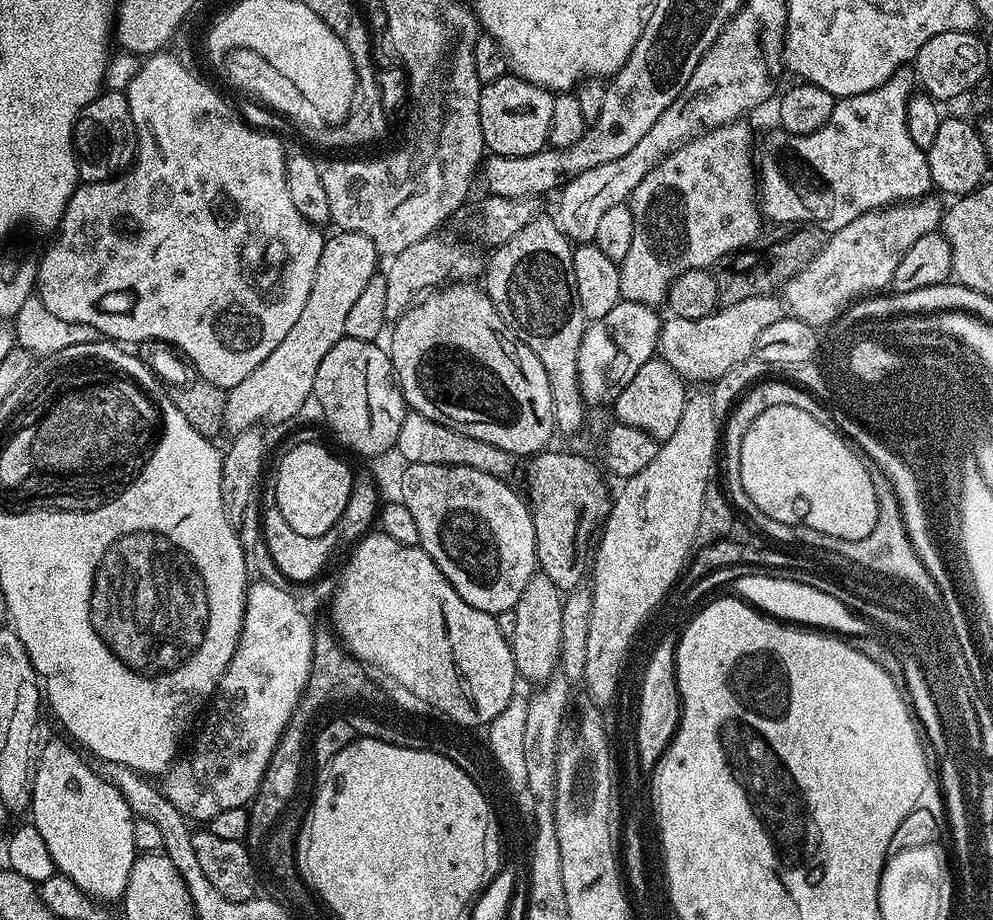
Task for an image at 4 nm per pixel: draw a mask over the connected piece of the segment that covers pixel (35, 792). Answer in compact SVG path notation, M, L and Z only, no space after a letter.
M60 740L50 741L44 749L41 747L31 773L30 822L38 834L42 834L46 850L50 852L59 875L70 878L74 886L97 902L119 901L130 878L130 866L134 866L138 855L134 846L134 813L124 797L107 780L93 769L92 772Z

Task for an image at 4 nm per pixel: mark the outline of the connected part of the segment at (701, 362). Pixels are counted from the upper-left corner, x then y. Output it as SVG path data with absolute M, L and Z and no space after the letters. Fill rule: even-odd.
M769 294L767 296L751 296L746 298L746 302L734 302L721 307L706 318L691 320L672 316L668 320L665 319L660 325L659 359L670 362L670 366L674 366L674 370L678 370L678 374L683 376L685 381L708 380L707 382L715 382L719 376L726 374L726 370L730 370L730 366L738 366L738 362L749 359L758 342L758 334L762 334L762 330L766 330L766 326L778 322L785 314L786 309L783 303L775 295Z

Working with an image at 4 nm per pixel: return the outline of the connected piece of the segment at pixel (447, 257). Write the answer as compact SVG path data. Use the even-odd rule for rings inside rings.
M433 234L422 238L422 242L414 242L414 246L406 246L406 250L391 257L389 264L392 265L383 273L386 278L386 314L389 321L395 322L421 294L439 289L449 282L468 282L479 277L486 267L486 260L468 244L451 244L440 234Z

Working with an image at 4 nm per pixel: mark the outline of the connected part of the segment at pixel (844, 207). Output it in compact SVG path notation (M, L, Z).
M905 66L882 86L866 90L866 94L837 99L828 121L810 134L790 134L783 130L770 133L760 144L760 164L758 160L758 207L761 213L776 224L799 226L807 222L831 234L867 212L929 195L934 185L928 157L925 149L919 148L914 138L910 138L910 130L906 130L906 106L912 95L914 72Z

